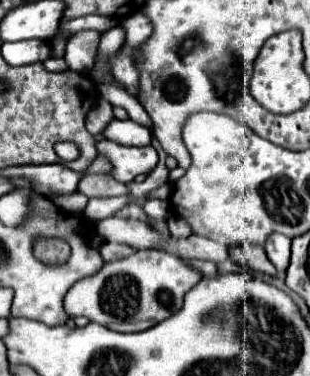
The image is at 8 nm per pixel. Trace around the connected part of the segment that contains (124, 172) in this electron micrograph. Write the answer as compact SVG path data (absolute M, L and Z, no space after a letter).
M98 141L96 143L98 155L106 157L108 163L112 165L110 173L116 181L120 183L130 183L136 175L148 175L156 163L158 163L158 153L152 145L146 147L124 147L112 141Z

